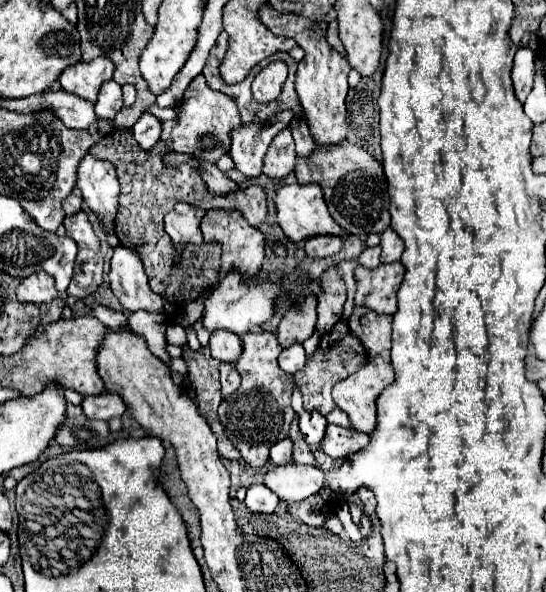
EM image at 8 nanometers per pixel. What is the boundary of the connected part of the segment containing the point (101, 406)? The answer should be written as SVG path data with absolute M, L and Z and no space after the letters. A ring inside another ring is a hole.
M101 393L93 397L85 397L81 409L89 419L111 421L125 413L125 403L117 393Z

